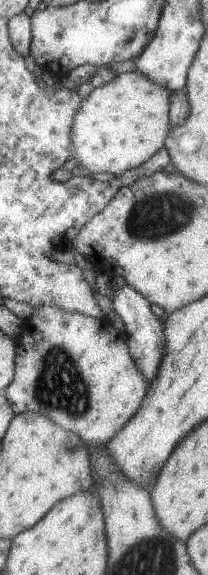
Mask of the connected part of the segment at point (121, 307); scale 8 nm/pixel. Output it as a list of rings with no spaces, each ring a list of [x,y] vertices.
[[[125,283],[118,290],[109,290],[109,296],[115,312],[123,323],[123,334],[128,346],[129,354],[137,367],[137,370],[144,376],[148,386],[155,378],[160,360],[163,356],[165,339],[163,334],[164,326],[159,319],[151,313],[150,302],[139,294],[133,287]]]

